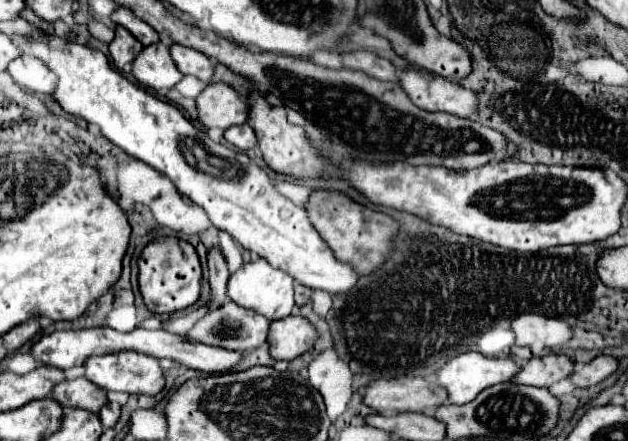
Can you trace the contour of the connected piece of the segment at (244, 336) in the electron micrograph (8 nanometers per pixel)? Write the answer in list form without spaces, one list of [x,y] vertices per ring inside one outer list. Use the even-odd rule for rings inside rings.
[[[227,301],[217,309],[209,309],[193,325],[193,329],[185,335],[185,339],[205,343],[205,345],[211,345],[211,347],[223,347],[223,349],[233,349],[233,351],[249,351],[249,349],[265,343],[267,333],[269,333],[269,325],[271,325],[271,321],[267,317],[263,317],[261,313],[257,313],[253,309],[239,307],[233,301]]]

